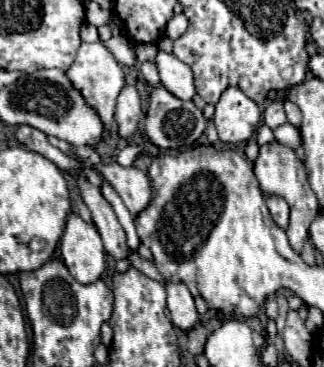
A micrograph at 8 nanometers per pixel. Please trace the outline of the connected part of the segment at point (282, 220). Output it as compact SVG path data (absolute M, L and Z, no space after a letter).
M268 195L268 197L266 197L266 205L268 205L268 209L270 209L272 219L274 219L282 229L286 229L286 227L288 227L288 203L286 203L282 197Z

